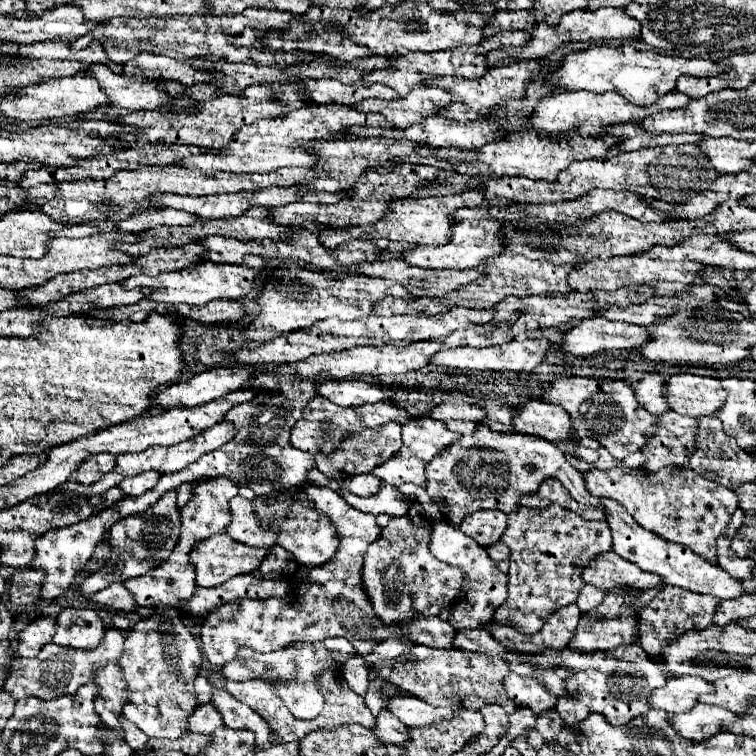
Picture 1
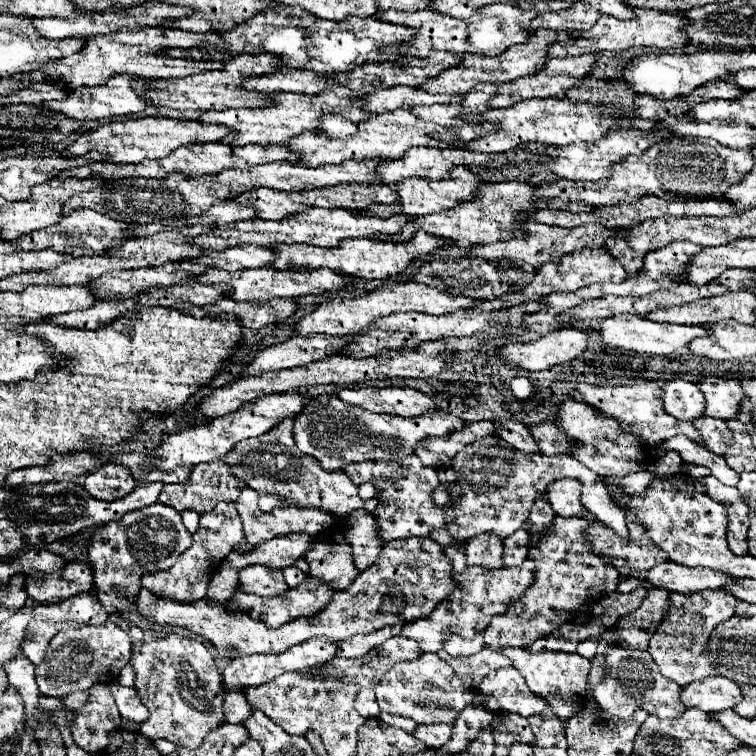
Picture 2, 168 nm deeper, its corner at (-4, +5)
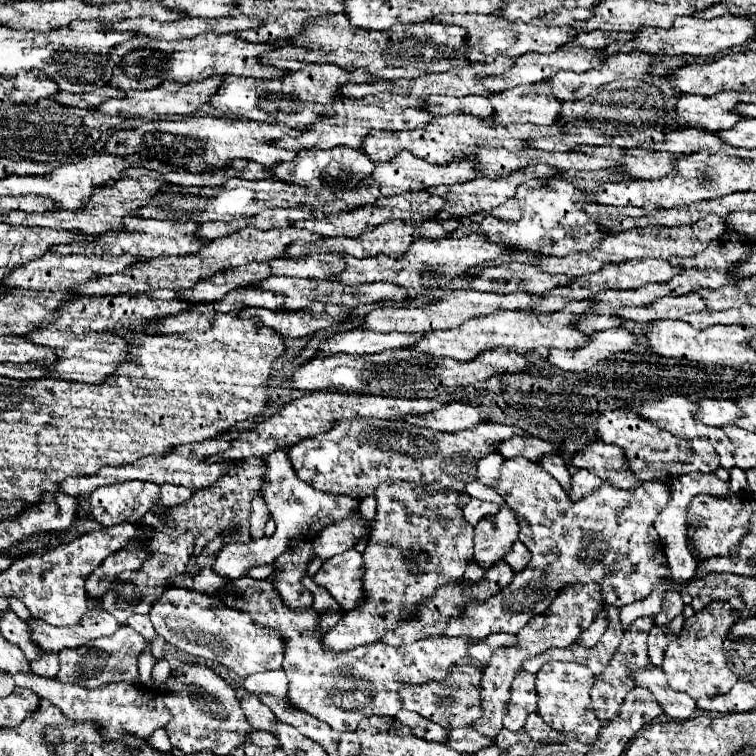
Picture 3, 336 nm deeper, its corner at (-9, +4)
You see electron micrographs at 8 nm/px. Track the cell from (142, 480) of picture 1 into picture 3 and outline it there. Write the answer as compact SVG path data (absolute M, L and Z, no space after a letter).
M221 437L203 441L203 443L197 443L197 445L181 445L181 449L173 449L173 453L167 453L165 457L141 457L141 461L135 461L133 465L105 467L105 469L101 469L101 473L97 473L93 477L71 477L71 479L61 483L61 491L69 493L73 497L79 497L79 495L93 493L99 487L125 483L125 481L133 481L133 479L151 481L151 483L159 483L159 485L173 483L173 485L183 485L187 489L199 491L199 489L205 489L205 487L213 485L219 477L225 475L225 471L229 469L229 463L221 463L221 461L207 463L207 457L211 457L215 453L221 453L221 451L227 451L227 449L229 449L229 443L223 441Z

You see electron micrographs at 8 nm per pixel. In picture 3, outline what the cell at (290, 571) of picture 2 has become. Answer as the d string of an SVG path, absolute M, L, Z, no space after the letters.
M307 577L305 579L305 587L313 593L313 597L315 597L315 603L313 603L313 609L317 609L317 613L327 613L327 611L341 611L341 607L339 607L339 603L323 589L323 587L319 587L319 585L315 585L315 581L311 581L311 577Z

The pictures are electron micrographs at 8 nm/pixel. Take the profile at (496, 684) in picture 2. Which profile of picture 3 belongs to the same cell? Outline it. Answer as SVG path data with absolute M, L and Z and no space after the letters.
M521 671L515 681L513 681L513 689L511 689L511 701L507 705L507 715L503 719L505 729L509 731L519 731L525 721L527 715L537 711L537 691L535 691L535 675Z

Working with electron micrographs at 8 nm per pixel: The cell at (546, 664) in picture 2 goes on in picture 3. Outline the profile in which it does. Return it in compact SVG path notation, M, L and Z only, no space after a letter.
M551 661L541 667L537 673L537 695L539 695L539 715L543 721L561 733L563 739L573 739L579 743L595 743L601 731L601 723L597 721L593 707L589 705L589 691L593 687L593 673L585 669L585 665L559 663Z

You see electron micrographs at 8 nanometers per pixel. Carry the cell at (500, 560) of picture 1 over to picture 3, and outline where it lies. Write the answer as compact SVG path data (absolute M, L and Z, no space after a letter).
M517 541L517 543L513 545L513 549L505 555L505 563L513 569L513 573L523 571L523 569L527 567L529 559L531 559L531 553L529 553L529 549L527 549L521 541Z

